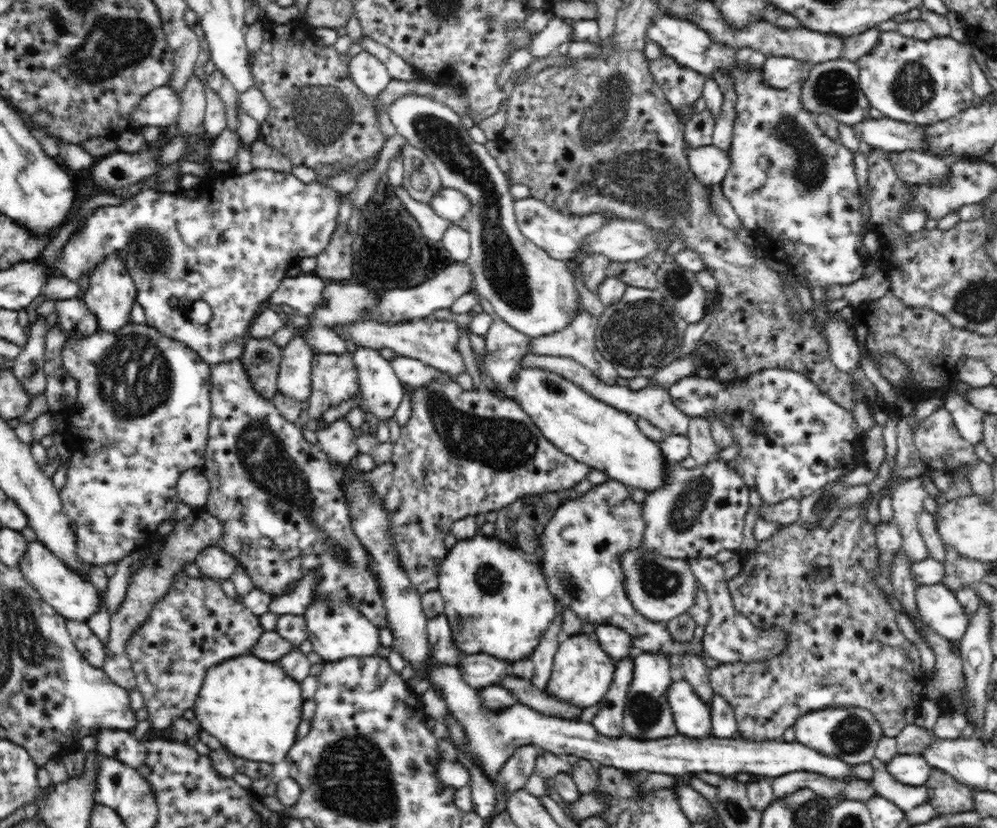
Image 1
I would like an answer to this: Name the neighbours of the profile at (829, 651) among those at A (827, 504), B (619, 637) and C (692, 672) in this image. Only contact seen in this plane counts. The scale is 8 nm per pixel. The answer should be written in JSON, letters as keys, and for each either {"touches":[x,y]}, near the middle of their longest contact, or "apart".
{"A":{"touches":[836,518]},"B":"apart","C":{"touches":[710,682]}}

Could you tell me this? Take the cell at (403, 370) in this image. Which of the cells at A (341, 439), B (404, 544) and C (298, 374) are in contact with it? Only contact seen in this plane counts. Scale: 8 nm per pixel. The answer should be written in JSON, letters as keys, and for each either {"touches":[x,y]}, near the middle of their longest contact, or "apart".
{"A":"apart","B":{"touches":[431,381]},"C":"apart"}

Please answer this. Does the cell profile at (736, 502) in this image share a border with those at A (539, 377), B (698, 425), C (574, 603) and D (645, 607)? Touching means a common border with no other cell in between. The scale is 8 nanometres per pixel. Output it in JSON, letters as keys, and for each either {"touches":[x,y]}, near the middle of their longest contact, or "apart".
{"A":{"touches":[664,478]},"B":{"touches":[709,462]},"C":{"touches":[644,523]},"D":{"touches":[661,555]}}

